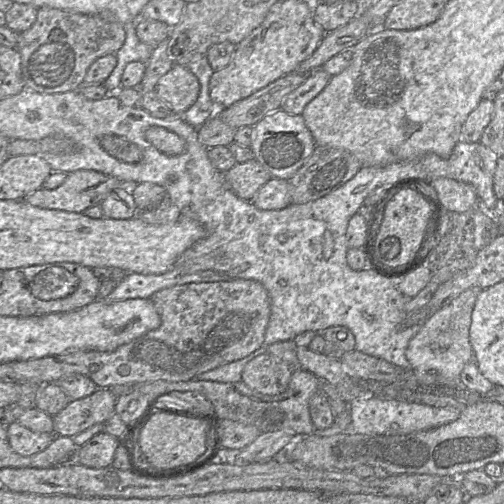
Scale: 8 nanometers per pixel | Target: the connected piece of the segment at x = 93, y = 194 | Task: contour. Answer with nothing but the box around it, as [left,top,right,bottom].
[25,170,126,213]

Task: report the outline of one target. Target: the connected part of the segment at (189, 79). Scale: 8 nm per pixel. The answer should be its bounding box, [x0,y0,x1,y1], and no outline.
[154,64,200,114]

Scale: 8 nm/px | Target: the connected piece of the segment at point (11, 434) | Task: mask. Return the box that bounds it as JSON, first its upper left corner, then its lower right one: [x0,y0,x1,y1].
[6,422,55,456]

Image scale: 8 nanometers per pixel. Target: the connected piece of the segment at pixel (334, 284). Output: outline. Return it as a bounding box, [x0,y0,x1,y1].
[105,141,500,382]

